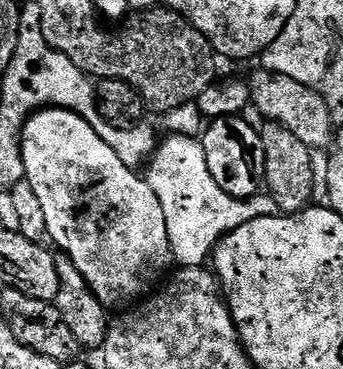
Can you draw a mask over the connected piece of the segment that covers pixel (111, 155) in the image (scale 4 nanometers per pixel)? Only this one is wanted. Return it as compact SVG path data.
M42 108L34 112L21 132L21 153L23 154L25 179L29 181L31 190L35 190L35 195L39 197L39 203L43 206L43 214L47 218L48 239L54 240L61 247L58 249L64 255L69 256L71 262L75 262L75 266L79 266L79 274L83 274L83 278L91 286L95 298L99 298L99 302L103 302L106 309L121 310L140 301L150 291L149 283L152 282L153 276L157 280L162 279L161 281L166 279L167 273L170 271L169 264L172 265L174 259L172 248L168 242L166 219L163 216L159 199L156 198L155 192L145 178L140 175L137 177L138 173L134 169L123 166L123 162L119 162L119 154L115 154L115 150L111 150L111 146L107 146L107 142L103 142L103 138L99 138L99 134L95 134L95 130L91 130L91 126L86 120L79 118L79 114L68 112L65 108Z

